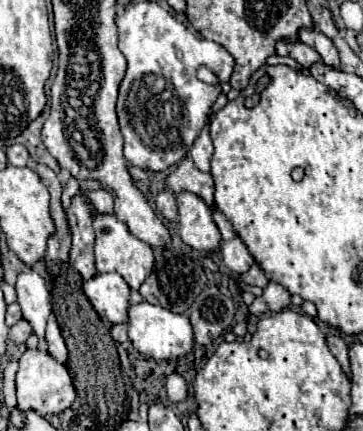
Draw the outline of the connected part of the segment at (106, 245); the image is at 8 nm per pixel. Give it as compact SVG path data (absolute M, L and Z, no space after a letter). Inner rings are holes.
M97 215L97 219L93 219L95 225L95 265L99 273L109 273L115 271L119 273L127 285L131 289L139 289L139 285L147 279L149 271L153 269L153 247L147 245L145 241L137 239L129 227L119 221L115 215Z

